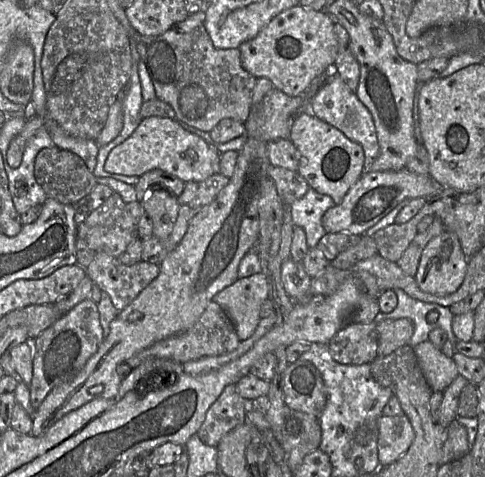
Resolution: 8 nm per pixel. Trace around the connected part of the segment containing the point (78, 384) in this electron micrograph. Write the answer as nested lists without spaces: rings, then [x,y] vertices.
[[[257,78],[253,89],[250,114],[244,124],[246,143],[239,151],[234,174],[229,178],[228,184],[211,203],[194,216],[184,238],[160,264],[159,275],[111,322],[108,336],[85,366],[70,382],[56,386],[46,396],[33,414],[31,435],[43,435],[65,415],[95,399],[116,398],[123,380],[118,373],[120,364],[152,344],[191,328],[213,298],[224,288],[237,281],[239,264],[257,243],[259,237],[259,200],[263,194],[265,181],[268,178],[268,167],[271,163],[267,154],[268,142],[258,139],[256,136],[258,136],[260,127],[265,123],[263,99],[273,88],[273,83],[268,78]]]

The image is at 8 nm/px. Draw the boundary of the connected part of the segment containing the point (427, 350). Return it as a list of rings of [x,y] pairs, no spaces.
[[[429,340],[413,348],[423,375],[433,392],[443,392],[459,375],[452,358],[445,356]]]

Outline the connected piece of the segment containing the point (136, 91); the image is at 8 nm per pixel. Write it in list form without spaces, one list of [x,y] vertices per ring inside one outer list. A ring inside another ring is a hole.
[[[132,45],[132,66],[127,85],[123,89],[123,127],[117,137],[104,146],[100,146],[97,156],[97,165],[93,170],[96,178],[113,178],[121,182],[136,185],[139,181],[137,176],[126,176],[122,174],[109,173],[105,170],[105,161],[111,150],[128,139],[142,121],[141,106],[143,104],[142,85],[138,74],[138,63],[140,56],[135,45]]]

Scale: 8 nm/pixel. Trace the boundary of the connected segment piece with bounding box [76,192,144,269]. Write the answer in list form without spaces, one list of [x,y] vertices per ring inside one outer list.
[[[114,192],[77,226],[76,264],[85,269],[98,252],[104,252],[115,258],[119,257],[132,241],[140,239],[138,228],[143,212],[142,202],[126,203],[118,193]]]

